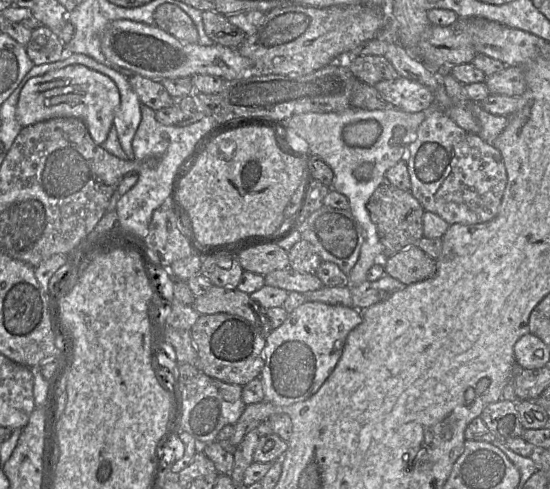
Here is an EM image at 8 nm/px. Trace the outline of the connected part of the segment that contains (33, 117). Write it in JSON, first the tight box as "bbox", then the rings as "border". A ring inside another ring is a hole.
{"bbox":[16,64,120,145],"border":[[[73,64],[30,78],[20,92],[16,106],[16,119],[21,127],[26,127],[58,117],[78,118],[85,124],[94,142],[102,145],[113,126],[113,119],[119,105],[120,94],[118,88],[109,77],[84,65]]]}

